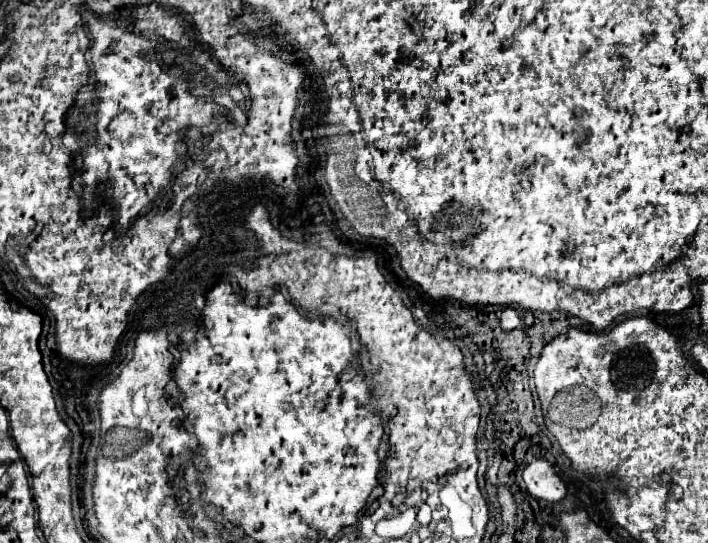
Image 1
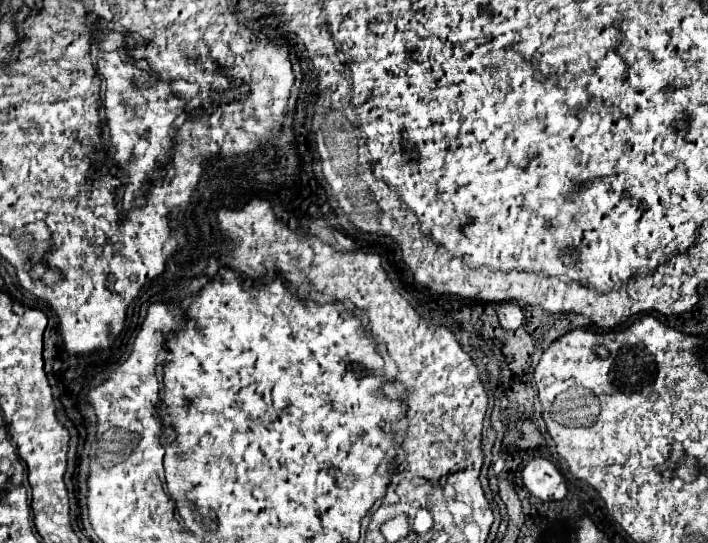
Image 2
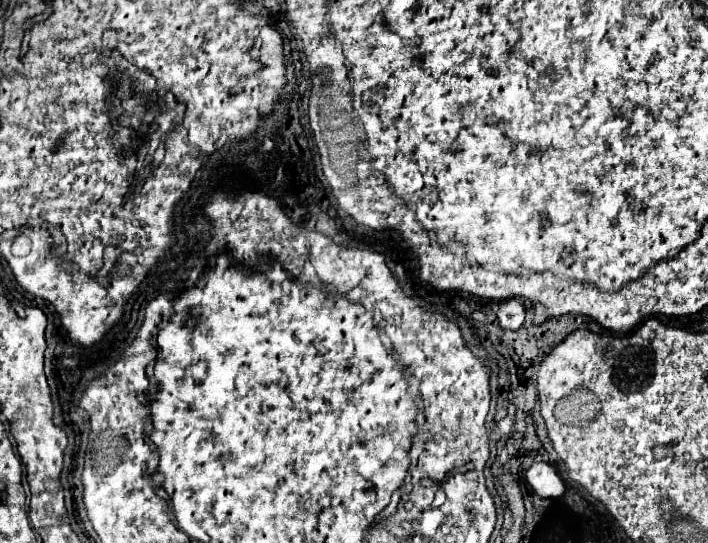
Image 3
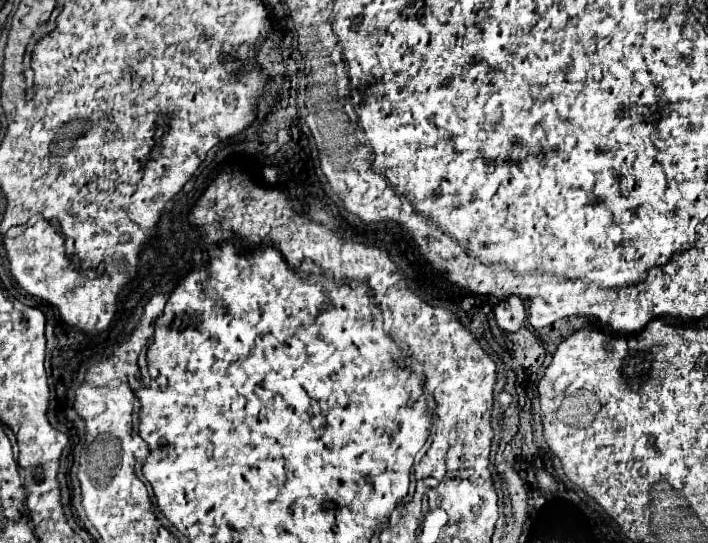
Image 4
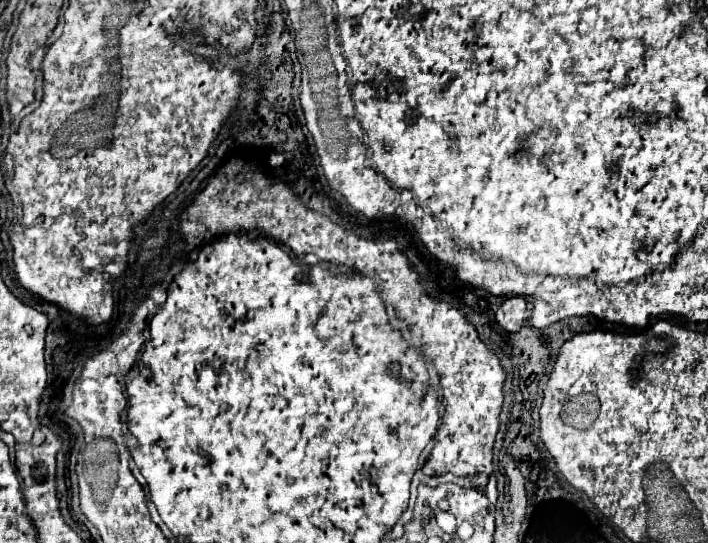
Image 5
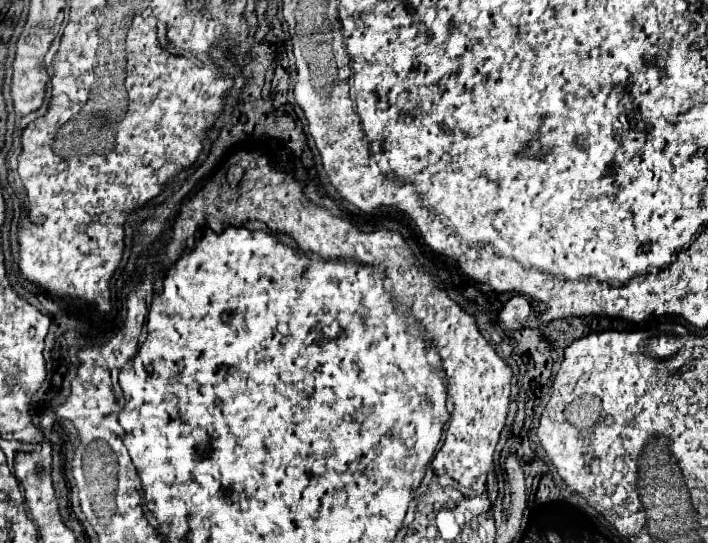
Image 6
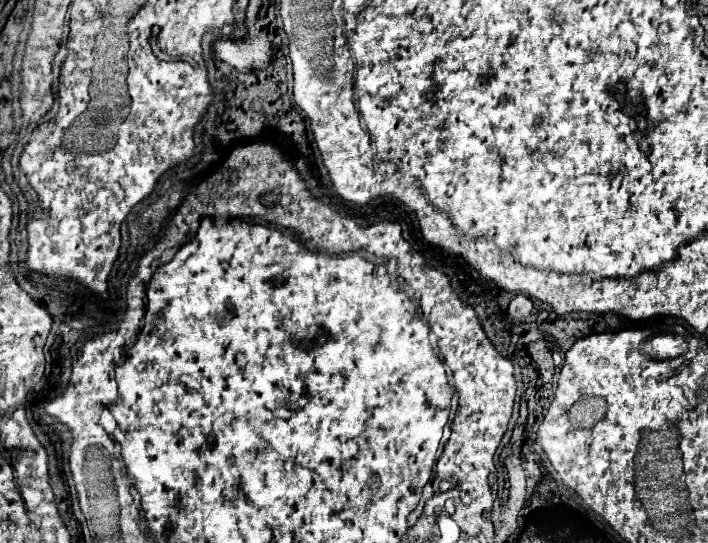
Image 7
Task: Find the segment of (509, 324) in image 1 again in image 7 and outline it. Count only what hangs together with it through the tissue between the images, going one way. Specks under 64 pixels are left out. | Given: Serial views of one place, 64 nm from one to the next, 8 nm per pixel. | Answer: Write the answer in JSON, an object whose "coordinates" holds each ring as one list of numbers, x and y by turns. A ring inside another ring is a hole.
{"coordinates":[[516,296,512,302,510,302,510,308,508,308,508,316,510,320,524,320,530,312,532,312,534,304,532,304,532,298,528,296]]}

